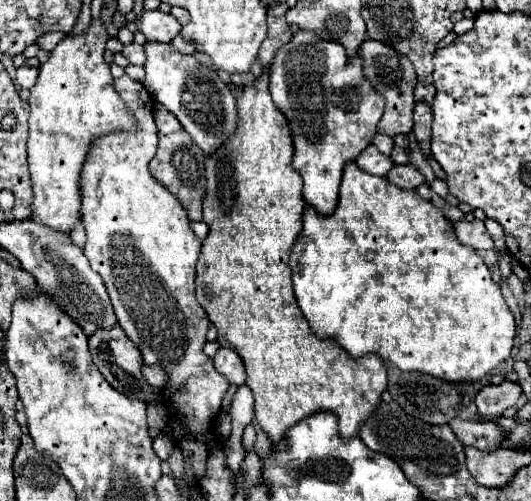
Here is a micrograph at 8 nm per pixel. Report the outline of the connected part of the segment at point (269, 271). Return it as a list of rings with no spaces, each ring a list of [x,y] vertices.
[[[263,70],[265,74],[253,84],[253,86],[245,86],[245,94],[243,98],[237,100],[237,112],[239,112],[239,126],[237,132],[233,136],[233,140],[229,144],[225,144],[225,152],[217,152],[217,156],[209,156],[205,160],[205,170],[207,170],[207,196],[203,202],[203,220],[209,224],[209,234],[203,240],[203,248],[201,248],[201,256],[197,260],[197,302],[201,304],[201,308],[207,312],[209,320],[215,324],[217,328],[217,342],[221,346],[225,346],[225,340],[229,344],[231,350],[235,350],[243,364],[245,364],[245,372],[247,372],[247,380],[245,384],[253,390],[255,396],[255,420],[257,424],[263,428],[263,432],[267,434],[267,438],[275,444],[279,444],[281,440],[285,440],[287,430],[301,422],[303,418],[309,418],[317,412],[333,412],[337,416],[337,424],[339,424],[339,436],[343,440],[349,440],[351,436],[359,436],[361,430],[361,422],[365,422],[371,414],[373,408],[377,406],[377,402],[381,402],[381,394],[387,388],[387,372],[385,372],[385,364],[381,362],[379,356],[363,356],[361,360],[351,360],[335,342],[323,342],[317,340],[317,336],[311,334],[311,328],[295,300],[293,294],[293,282],[291,282],[291,268],[289,268],[289,254],[291,248],[295,246],[293,242],[297,242],[299,232],[301,232],[301,218],[303,218],[303,210],[305,210],[305,200],[301,196],[301,186],[303,180],[301,176],[291,168],[291,158],[293,158],[293,142],[291,142],[291,132],[287,126],[287,120],[281,116],[281,112],[275,108],[271,94],[269,94],[269,78],[267,78],[267,70]]]

